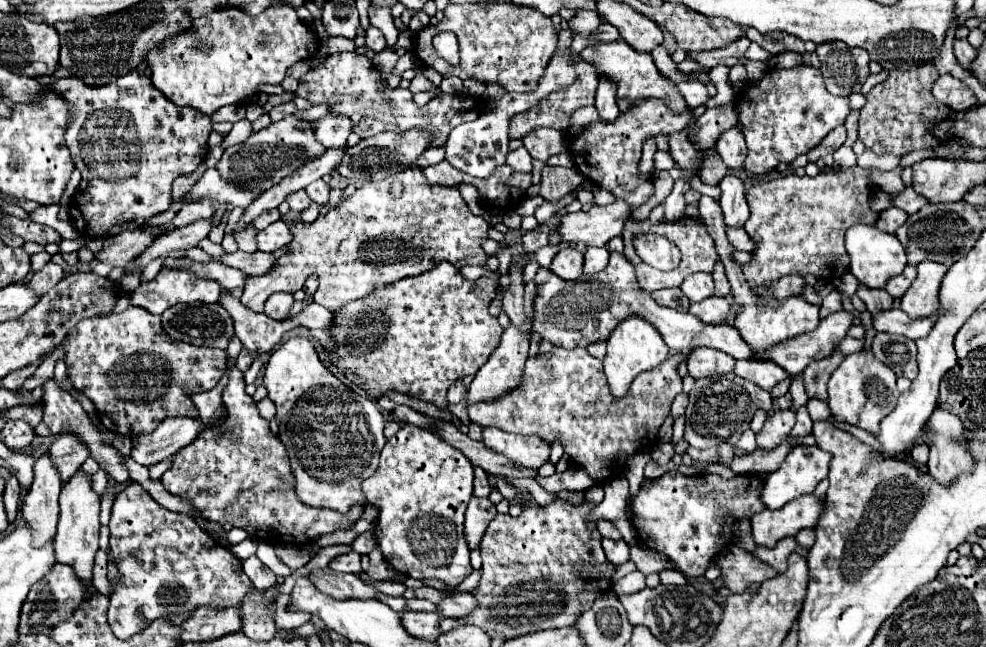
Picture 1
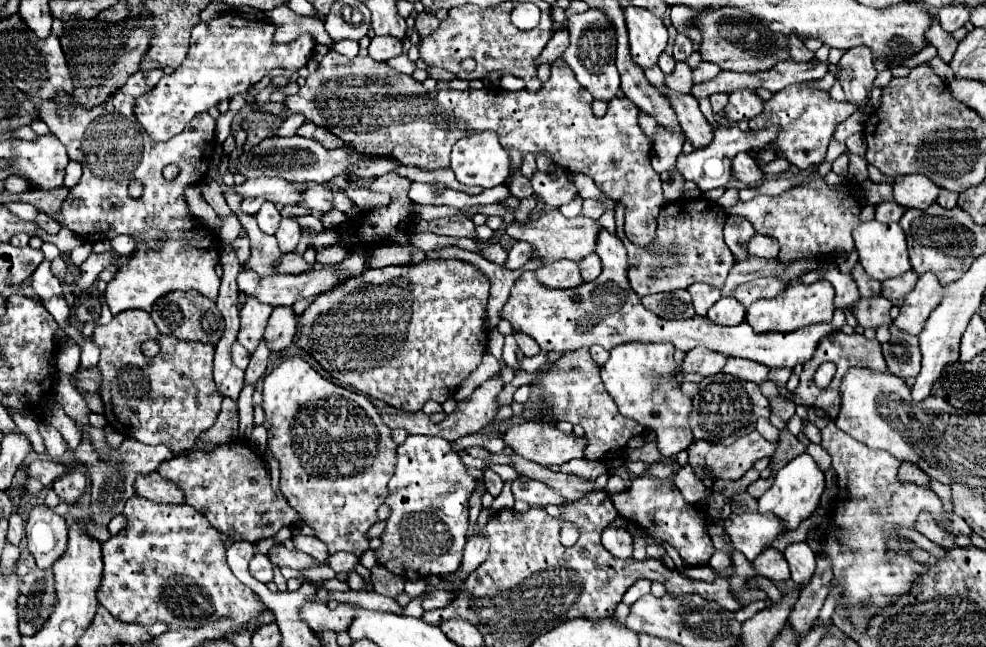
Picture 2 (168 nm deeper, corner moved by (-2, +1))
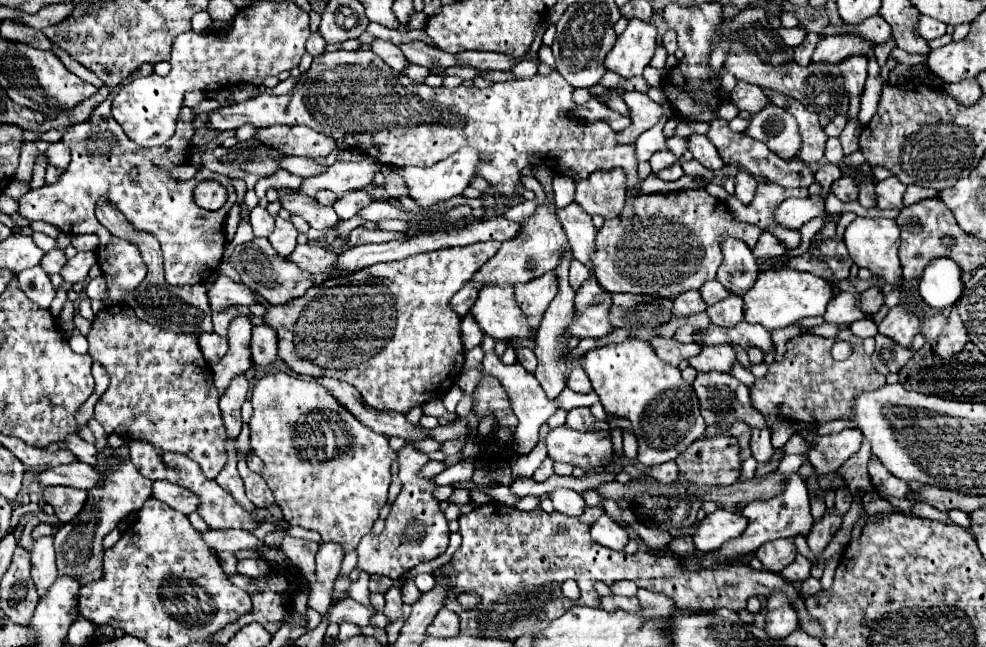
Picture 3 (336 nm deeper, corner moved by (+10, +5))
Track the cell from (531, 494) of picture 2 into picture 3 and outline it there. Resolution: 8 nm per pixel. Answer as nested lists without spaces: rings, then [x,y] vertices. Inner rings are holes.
[[[560,488],[550,494],[550,500],[558,512],[568,514],[568,516],[580,516],[586,510],[586,502],[584,502],[582,494],[574,492],[574,490]]]

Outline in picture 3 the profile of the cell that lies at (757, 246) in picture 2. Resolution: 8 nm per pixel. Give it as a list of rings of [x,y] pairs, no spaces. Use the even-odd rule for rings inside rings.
[[[764,232],[756,244],[756,248],[752,250],[752,254],[756,258],[770,258],[770,256],[784,256],[786,254],[786,246],[772,236],[770,232]]]

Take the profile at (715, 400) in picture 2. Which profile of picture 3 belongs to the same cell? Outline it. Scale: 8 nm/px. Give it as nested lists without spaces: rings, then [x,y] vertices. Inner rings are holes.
[[[698,372],[696,380],[694,380],[694,390],[698,394],[698,400],[702,404],[702,416],[706,420],[708,426],[716,426],[716,424],[724,424],[728,426],[728,422],[732,420],[744,420],[746,424],[750,424],[752,428],[764,428],[766,426],[766,418],[756,412],[750,404],[750,396],[748,396],[748,386],[744,386],[740,380],[736,380],[730,374],[724,372]]]

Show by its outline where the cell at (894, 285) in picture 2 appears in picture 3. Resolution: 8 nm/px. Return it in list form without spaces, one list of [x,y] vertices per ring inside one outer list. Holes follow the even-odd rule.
[[[874,286],[874,288],[870,288],[870,290],[866,290],[866,292],[862,292],[860,294],[860,308],[862,308],[862,312],[866,314],[866,316],[872,316],[872,314],[876,314],[878,310],[880,310],[880,306],[884,304],[884,296],[882,296],[882,290],[878,288],[878,286]]]

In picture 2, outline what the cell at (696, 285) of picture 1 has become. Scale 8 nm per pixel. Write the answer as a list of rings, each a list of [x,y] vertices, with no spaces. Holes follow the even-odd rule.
[[[696,282],[688,288],[690,296],[692,296],[692,302],[694,302],[694,308],[696,308],[696,314],[704,316],[704,312],[708,312],[708,308],[722,296],[718,288],[710,286],[710,284],[704,284],[704,282]]]

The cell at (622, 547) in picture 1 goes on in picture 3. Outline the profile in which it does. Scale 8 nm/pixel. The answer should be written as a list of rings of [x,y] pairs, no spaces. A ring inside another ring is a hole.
[[[608,514],[600,516],[590,532],[592,532],[594,542],[598,542],[602,546],[608,546],[612,550],[624,550],[624,546],[630,540],[626,528],[622,524],[618,524],[618,522],[614,522]]]

